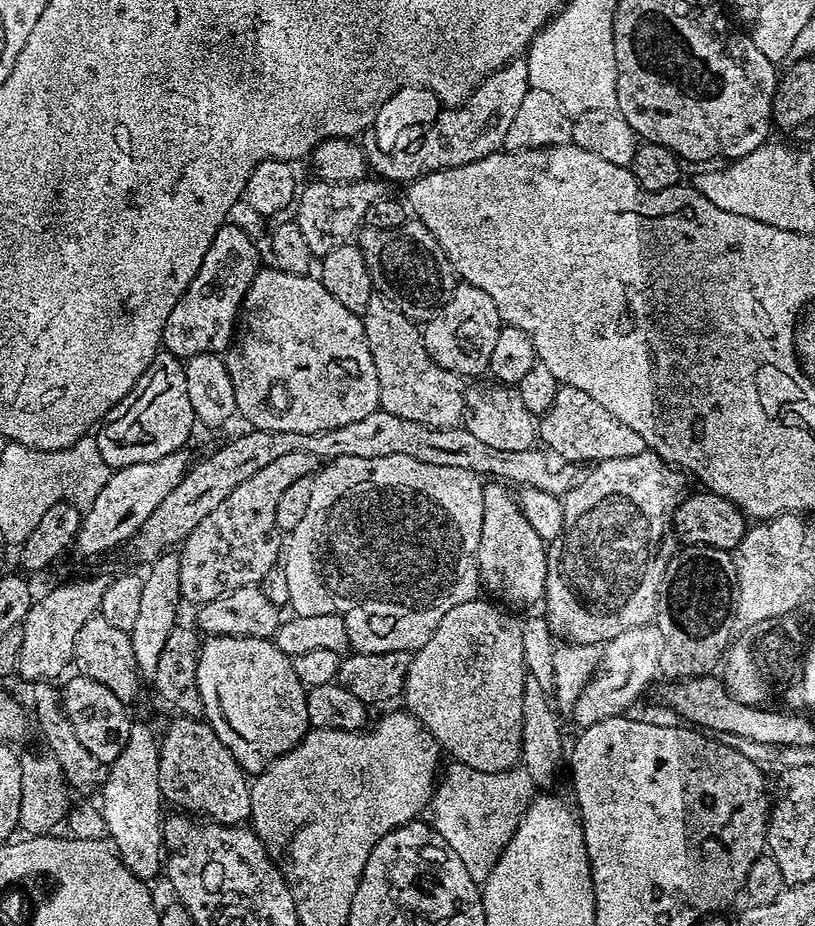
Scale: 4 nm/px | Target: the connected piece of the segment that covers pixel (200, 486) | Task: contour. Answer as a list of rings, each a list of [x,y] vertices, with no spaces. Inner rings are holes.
[[[377,410],[374,414],[366,414],[366,418],[362,418],[358,422],[350,422],[346,426],[338,426],[334,430],[315,432],[314,434],[294,434],[294,430],[267,432],[261,428],[244,431],[248,432],[234,437],[229,444],[214,449],[205,460],[200,460],[197,464],[195,461],[180,479],[178,486],[174,486],[174,490],[170,490],[170,494],[166,494],[166,499],[158,505],[158,510],[154,510],[150,514],[150,518],[146,518],[146,522],[142,522],[142,526],[136,531],[135,536],[127,541],[126,548],[129,548],[141,560],[141,565],[152,564],[159,556],[165,556],[167,552],[179,549],[185,538],[194,530],[194,526],[198,526],[198,522],[202,522],[202,518],[209,516],[228,495],[234,494],[234,490],[238,490],[238,486],[242,486],[242,482],[254,478],[254,474],[258,474],[258,470],[270,466],[270,462],[274,462],[277,458],[283,458],[286,454],[302,452],[315,456],[320,462],[331,462],[343,456],[346,458],[405,456],[406,458],[414,458],[418,462],[426,462],[430,466],[454,466],[458,470],[470,470],[481,478],[492,477],[512,486],[520,484],[519,486],[527,488],[537,488],[546,494],[554,494],[561,498],[573,488],[582,475],[581,469],[577,465],[571,462],[561,464],[553,462],[536,446],[513,453],[508,450],[494,450],[493,447],[486,446],[481,439],[474,438],[474,435],[470,434],[470,431],[463,426],[431,428],[430,426],[422,426],[422,422],[410,422],[410,418],[398,418],[398,414],[390,414],[383,410]]]

